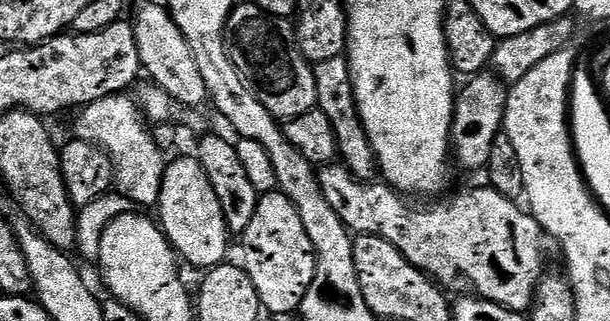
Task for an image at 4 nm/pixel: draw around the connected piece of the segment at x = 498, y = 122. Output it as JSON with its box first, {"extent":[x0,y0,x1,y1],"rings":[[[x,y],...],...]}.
{"extent":[450,72,508,171],"rings":[[[493,72],[475,74],[469,79],[466,87],[457,91],[454,99],[454,123],[450,129],[450,145],[452,147],[453,161],[458,161],[466,170],[485,171],[488,164],[488,156],[492,156],[492,140],[496,140],[498,134],[503,133],[506,120],[506,100],[508,97],[507,83],[503,82]]]}

